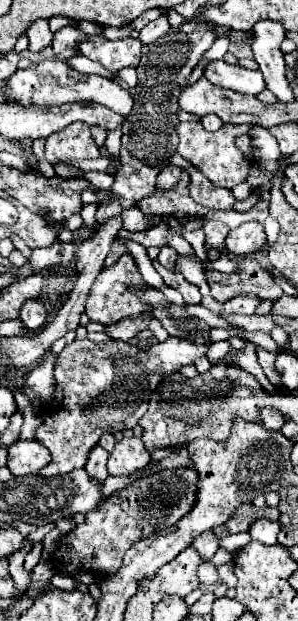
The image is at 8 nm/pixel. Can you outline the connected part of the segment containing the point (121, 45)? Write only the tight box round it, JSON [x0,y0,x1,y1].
[77,35,141,73]

